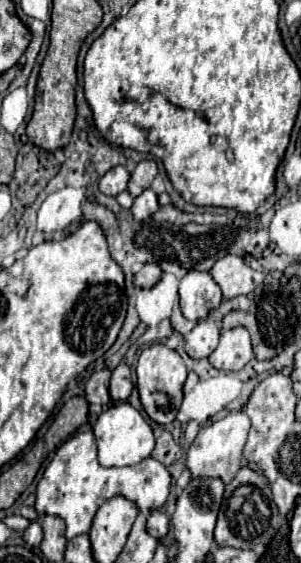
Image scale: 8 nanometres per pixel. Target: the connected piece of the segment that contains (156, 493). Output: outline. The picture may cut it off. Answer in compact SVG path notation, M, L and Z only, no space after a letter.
M91 429L77 431L71 439L67 439L53 455L49 465L43 471L43 477L37 485L37 513L47 515L59 515L67 523L67 539L73 539L77 535L89 533L91 519L95 517L97 509L111 497L123 495L133 501L138 510L145 515L153 509L159 509L167 495L169 495L171 475L165 469L163 463L159 463L153 457L143 459L137 465L131 467L111 467L105 469L97 461L97 445Z

